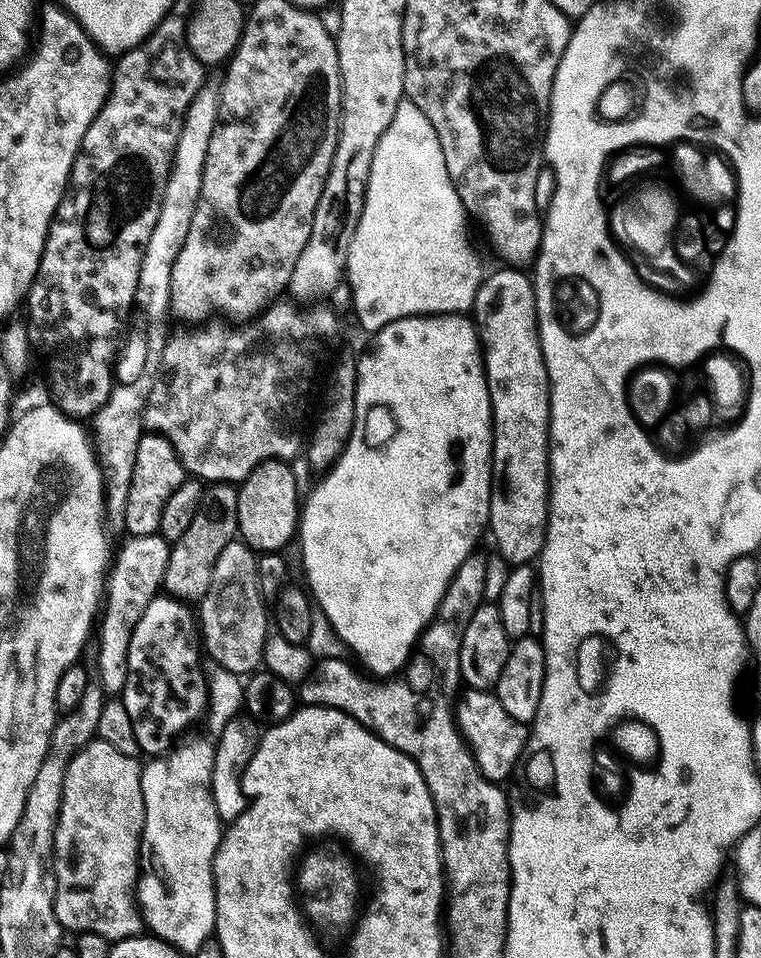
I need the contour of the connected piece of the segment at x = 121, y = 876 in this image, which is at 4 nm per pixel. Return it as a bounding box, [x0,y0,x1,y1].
[54,738,144,942]

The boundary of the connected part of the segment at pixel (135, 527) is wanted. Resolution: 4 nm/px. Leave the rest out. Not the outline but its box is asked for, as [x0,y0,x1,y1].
[123,434,186,536]

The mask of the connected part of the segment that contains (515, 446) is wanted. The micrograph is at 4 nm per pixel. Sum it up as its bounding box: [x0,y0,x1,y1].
[471,270,550,565]

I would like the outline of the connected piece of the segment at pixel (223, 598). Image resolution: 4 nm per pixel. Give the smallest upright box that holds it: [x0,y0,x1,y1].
[198,540,270,678]

